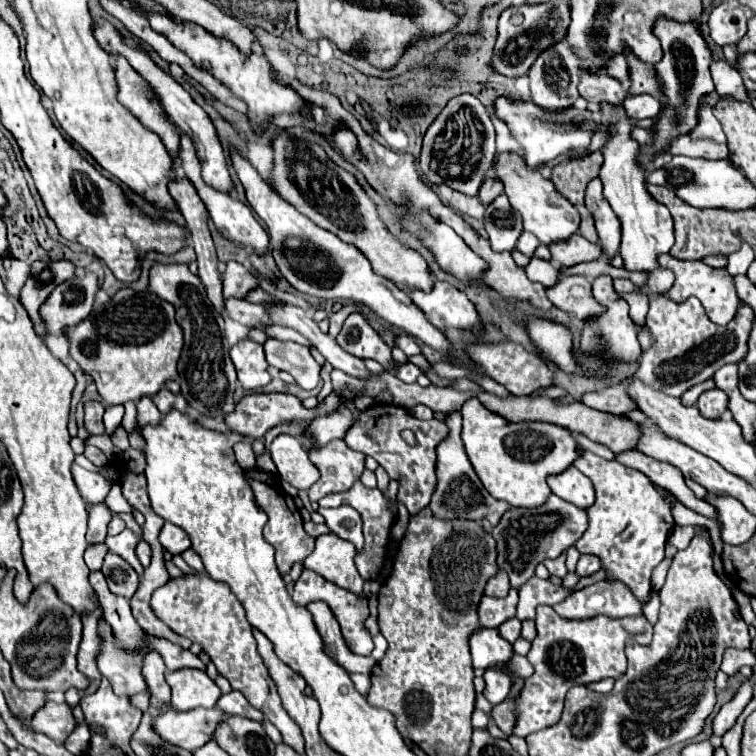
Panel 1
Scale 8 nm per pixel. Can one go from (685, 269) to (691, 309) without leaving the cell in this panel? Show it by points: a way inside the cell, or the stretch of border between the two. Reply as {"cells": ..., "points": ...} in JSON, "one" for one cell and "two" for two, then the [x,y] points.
{"cells":"two","points":[[668,294],[671,300],[677,302],[684,302],[690,297],[698,298],[711,322],[718,325],[728,324]]}

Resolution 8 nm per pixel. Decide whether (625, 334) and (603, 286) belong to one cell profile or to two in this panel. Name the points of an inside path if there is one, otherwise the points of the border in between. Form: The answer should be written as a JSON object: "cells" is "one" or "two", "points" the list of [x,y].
{"cells":"one","points":[[615,309]]}

